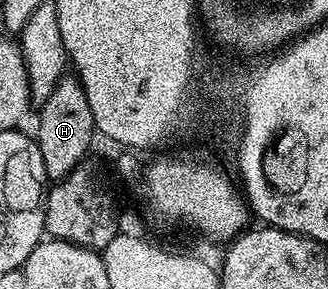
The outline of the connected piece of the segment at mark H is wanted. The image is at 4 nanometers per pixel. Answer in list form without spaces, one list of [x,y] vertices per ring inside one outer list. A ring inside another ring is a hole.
[[[71,74],[57,82],[53,94],[42,101],[40,108],[43,109],[39,112],[39,129],[33,132],[33,139],[41,150],[41,162],[48,181],[58,182],[86,161],[83,159],[91,148],[91,139],[97,136],[93,110],[83,89],[83,81]]]

